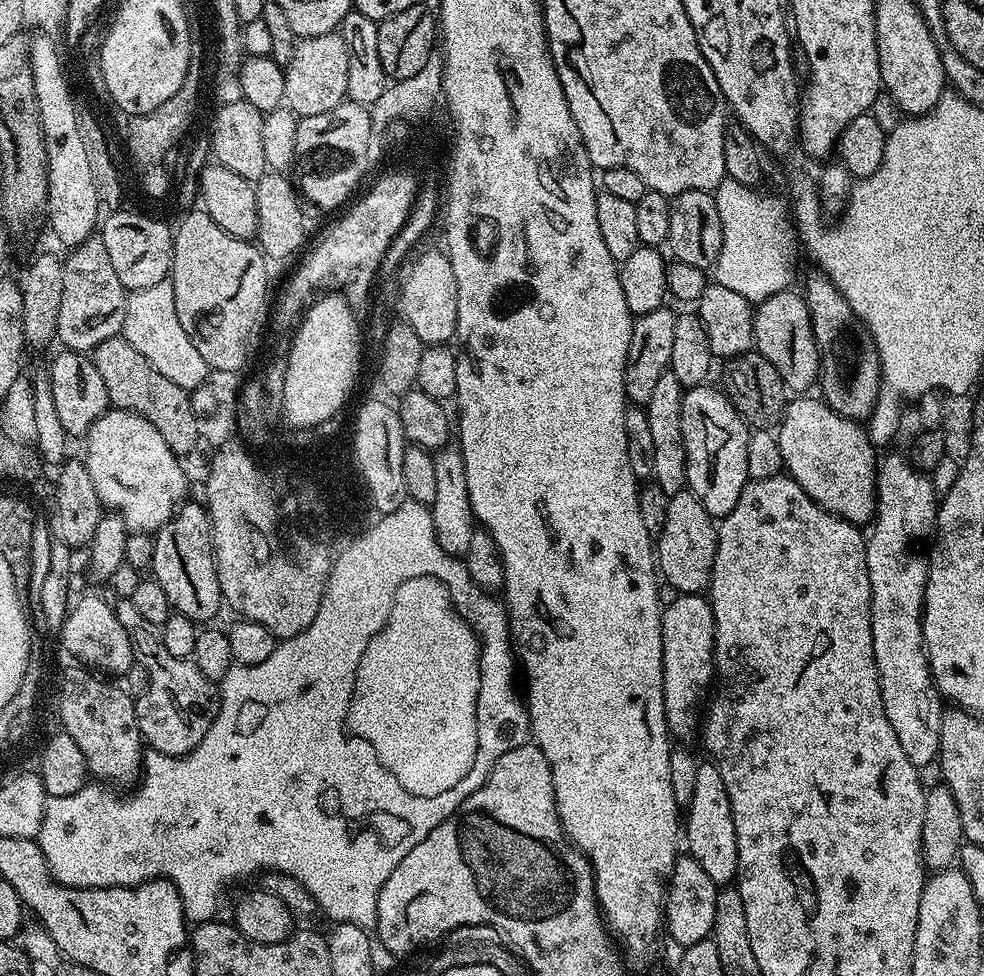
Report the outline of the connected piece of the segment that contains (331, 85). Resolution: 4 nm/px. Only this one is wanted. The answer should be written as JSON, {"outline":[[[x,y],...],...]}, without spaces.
{"outline":[[[339,31],[303,37],[296,45],[294,58],[284,69],[284,104],[299,117],[326,114],[326,110],[344,103],[348,94],[347,73],[348,51]]]}

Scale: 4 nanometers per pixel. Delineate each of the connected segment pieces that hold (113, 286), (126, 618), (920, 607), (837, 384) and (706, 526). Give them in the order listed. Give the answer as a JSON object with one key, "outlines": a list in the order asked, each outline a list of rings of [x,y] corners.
{"outlines":[[[[91,236],[87,242],[74,248],[65,259],[63,270],[63,290],[61,309],[58,312],[58,326],[56,327],[57,341],[67,351],[81,354],[91,352],[106,338],[119,335],[125,320],[125,308],[128,297],[125,289],[111,265],[110,256],[106,253],[106,246],[101,237]]],[[[131,598],[115,601],[114,607],[118,622],[122,622],[122,630],[126,630],[126,638],[130,638],[133,661],[146,666],[150,674],[150,686],[136,704],[136,717],[143,743],[162,756],[181,757],[190,754],[198,742],[206,738],[206,730],[210,730],[220,708],[217,685],[208,680],[191,659],[174,658],[174,654],[162,646],[160,625],[146,622]]],[[[892,452],[885,460],[883,457],[879,461],[876,470],[876,514],[871,525],[872,533],[867,533],[864,545],[872,587],[872,645],[886,718],[890,718],[894,734],[898,734],[898,742],[902,750],[906,750],[906,758],[917,766],[928,764],[931,760],[933,763],[940,754],[942,697],[932,681],[928,650],[924,647],[924,587],[928,577],[928,556],[920,549],[920,543],[933,535],[937,507],[938,493],[932,485],[931,475],[921,471],[907,455],[899,456]]],[[[812,270],[802,287],[802,295],[808,303],[810,322],[816,345],[820,351],[819,395],[838,414],[848,420],[867,421],[880,397],[880,359],[868,328],[858,314],[850,310],[850,302],[842,298],[823,272]]],[[[685,490],[669,496],[666,506],[666,522],[654,540],[654,555],[659,575],[673,588],[676,594],[700,594],[711,585],[714,554],[716,553],[716,530],[718,524],[712,515],[702,506],[702,502],[691,490]]]]}

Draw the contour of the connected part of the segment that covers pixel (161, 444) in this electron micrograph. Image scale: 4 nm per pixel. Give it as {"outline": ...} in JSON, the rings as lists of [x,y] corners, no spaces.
{"outline":[[[109,407],[108,411],[102,413],[90,426],[86,443],[88,443],[88,457],[86,457],[88,473],[90,478],[94,478],[94,490],[101,505],[105,509],[119,513],[129,532],[149,534],[159,532],[160,527],[171,520],[172,513],[185,499],[184,491],[190,488],[190,483],[184,476],[185,465],[181,463],[176,453],[170,450],[170,446],[166,446],[166,438],[162,438],[162,434],[158,434],[158,430],[146,418],[121,408]]]}

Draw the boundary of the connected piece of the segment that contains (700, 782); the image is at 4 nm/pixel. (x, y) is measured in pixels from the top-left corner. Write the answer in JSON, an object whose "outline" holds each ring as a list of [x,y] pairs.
{"outline":[[[697,763],[698,778],[694,778],[694,794],[686,806],[686,844],[687,855],[693,856],[710,874],[718,886],[728,886],[736,879],[738,870],[738,838],[734,830],[734,814],[730,798],[726,794],[726,782],[716,769],[715,763]]]}

